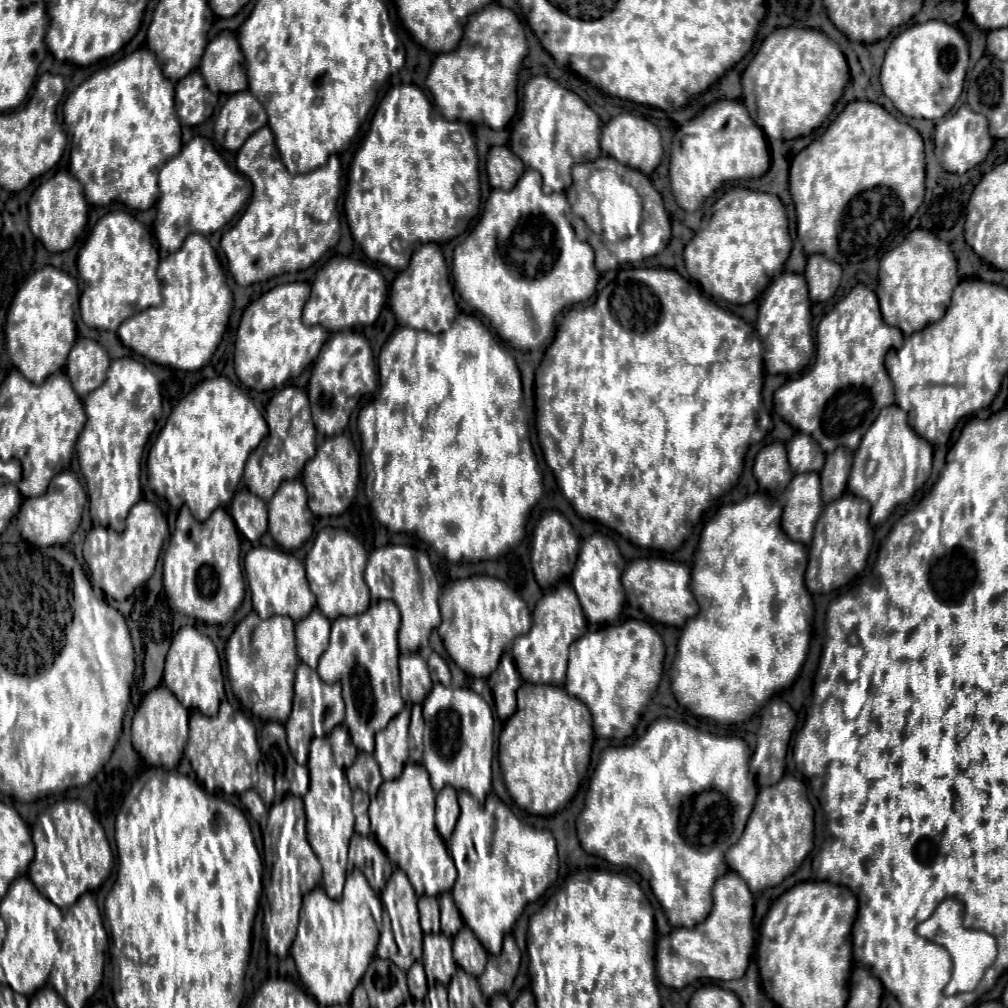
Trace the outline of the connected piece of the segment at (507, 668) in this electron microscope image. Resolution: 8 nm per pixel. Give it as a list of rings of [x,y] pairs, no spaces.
[[[503,655],[496,671],[488,677],[488,685],[492,691],[496,713],[504,721],[516,711],[516,692],[522,679],[516,669],[513,658]]]

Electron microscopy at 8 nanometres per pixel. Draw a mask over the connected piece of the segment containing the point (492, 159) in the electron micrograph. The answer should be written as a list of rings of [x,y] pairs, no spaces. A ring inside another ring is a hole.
[[[506,145],[492,147],[488,151],[486,171],[488,171],[488,181],[492,187],[508,191],[516,185],[518,177],[524,173],[524,163],[518,155],[512,155],[512,151]]]

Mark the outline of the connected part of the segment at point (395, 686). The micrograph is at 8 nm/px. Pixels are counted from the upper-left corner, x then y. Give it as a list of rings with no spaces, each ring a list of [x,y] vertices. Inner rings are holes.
[[[378,601],[368,611],[332,621],[330,645],[320,657],[318,675],[326,683],[342,683],[346,703],[346,727],[358,751],[374,751],[374,735],[404,709],[398,675],[398,627],[400,611],[392,601]]]

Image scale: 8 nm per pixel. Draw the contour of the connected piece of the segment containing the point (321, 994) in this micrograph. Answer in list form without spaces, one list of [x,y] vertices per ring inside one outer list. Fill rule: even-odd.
[[[354,869],[347,876],[340,901],[330,899],[320,885],[316,889],[312,889],[308,895],[304,895],[297,933],[291,950],[302,985],[318,1001],[320,1007],[350,1003],[350,995],[352,995],[354,987],[360,983],[362,975],[366,973],[366,969],[376,953],[376,945],[378,945],[380,937],[376,921],[382,921],[380,897],[368,885],[368,881],[360,869]]]

